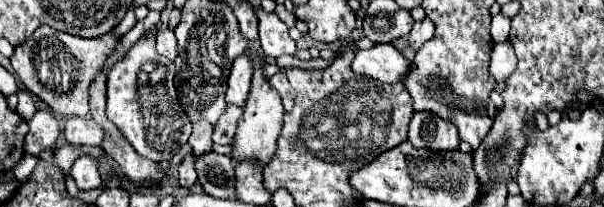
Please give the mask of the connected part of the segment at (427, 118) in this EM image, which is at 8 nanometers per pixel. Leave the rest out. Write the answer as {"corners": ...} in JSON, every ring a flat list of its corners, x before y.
{"corners":[[415,113,409,125,409,141,417,149,455,151,459,149,457,127,433,113]]}

